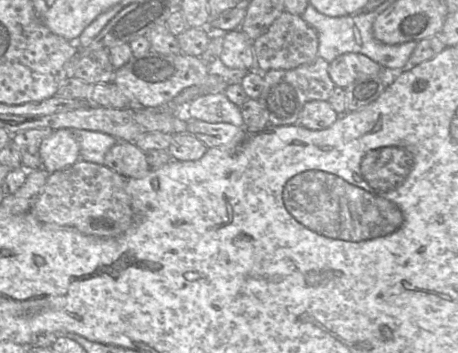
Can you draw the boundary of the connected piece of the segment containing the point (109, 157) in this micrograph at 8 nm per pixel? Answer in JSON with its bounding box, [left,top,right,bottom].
[103,141,151,178]

